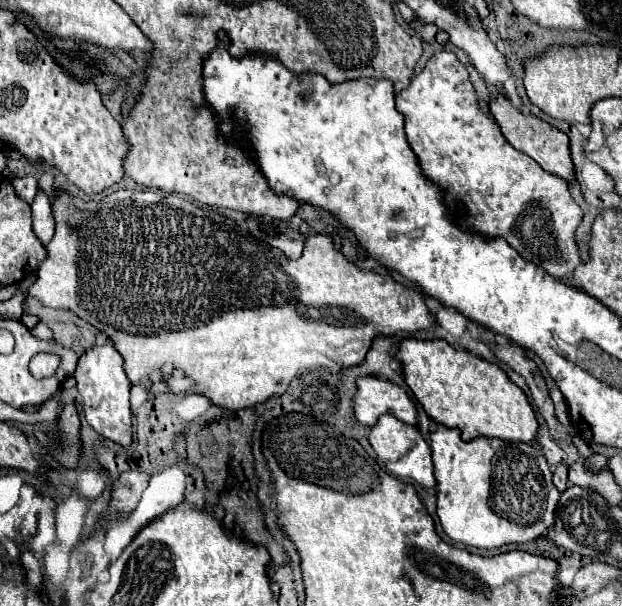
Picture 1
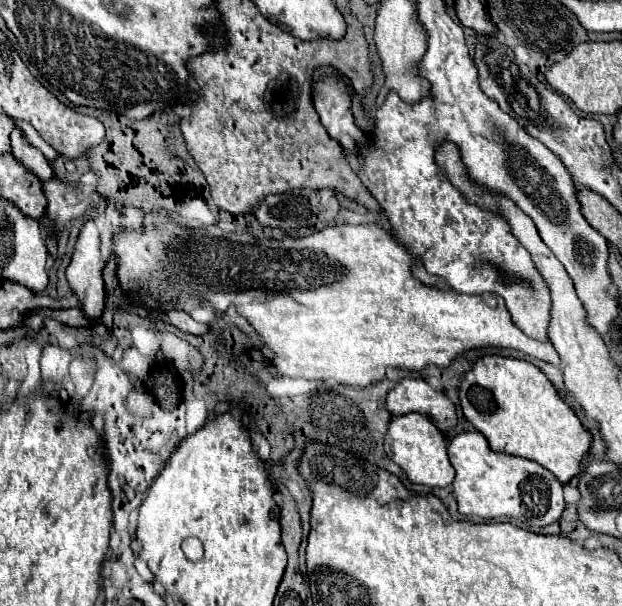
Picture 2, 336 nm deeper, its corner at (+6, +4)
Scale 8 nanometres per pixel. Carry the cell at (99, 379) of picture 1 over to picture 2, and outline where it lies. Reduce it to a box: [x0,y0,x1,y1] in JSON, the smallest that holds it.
[66,222,104,322]

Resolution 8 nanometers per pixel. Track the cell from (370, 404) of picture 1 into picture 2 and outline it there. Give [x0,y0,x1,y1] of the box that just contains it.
[386,378,456,430]

